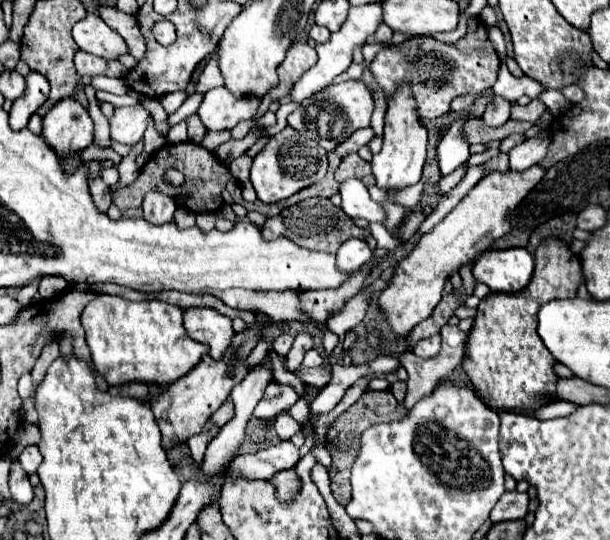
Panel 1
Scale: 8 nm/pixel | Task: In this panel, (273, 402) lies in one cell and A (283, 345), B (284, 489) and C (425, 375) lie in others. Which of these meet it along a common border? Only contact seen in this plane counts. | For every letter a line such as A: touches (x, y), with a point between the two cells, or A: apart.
A: apart
B: apart
C: apart

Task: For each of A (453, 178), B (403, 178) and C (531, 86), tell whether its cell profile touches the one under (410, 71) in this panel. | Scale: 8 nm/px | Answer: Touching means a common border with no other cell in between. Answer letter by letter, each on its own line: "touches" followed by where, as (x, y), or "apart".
A: apart
B: touches (413, 97)
C: touches (496, 76)

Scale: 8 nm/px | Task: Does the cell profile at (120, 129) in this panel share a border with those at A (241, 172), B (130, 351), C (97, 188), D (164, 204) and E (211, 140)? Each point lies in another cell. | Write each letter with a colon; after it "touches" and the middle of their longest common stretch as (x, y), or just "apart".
A: apart
B: apart
C: apart
D: apart
E: apart

